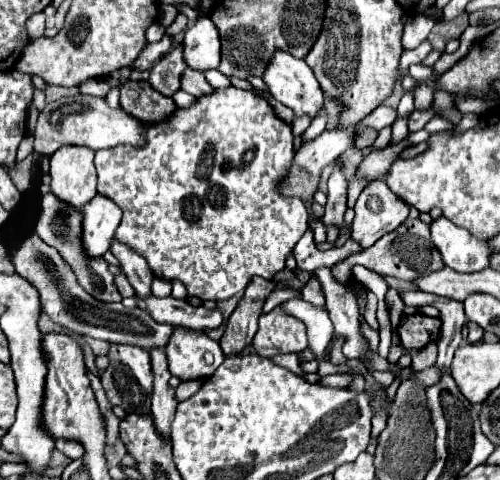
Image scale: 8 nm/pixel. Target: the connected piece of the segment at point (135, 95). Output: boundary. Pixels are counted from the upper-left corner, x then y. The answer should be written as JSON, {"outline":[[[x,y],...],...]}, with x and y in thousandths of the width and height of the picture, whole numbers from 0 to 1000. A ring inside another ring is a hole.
{"outline":[[[292,167],[248,171],[240,179],[240,221],[248,233],[272,242],[280,254],[308,258],[352,229],[344,204],[312,192]]]}

